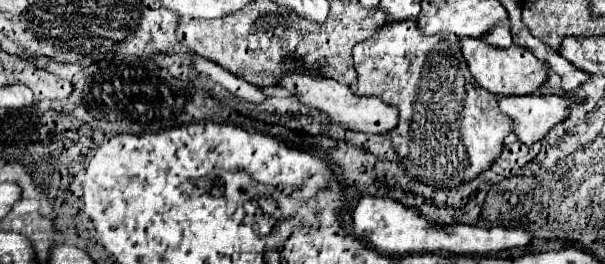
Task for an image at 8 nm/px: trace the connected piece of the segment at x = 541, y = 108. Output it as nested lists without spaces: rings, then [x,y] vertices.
[[[523,95],[501,97],[499,111],[513,121],[513,133],[521,143],[533,145],[547,131],[567,117],[569,101],[557,95]]]

